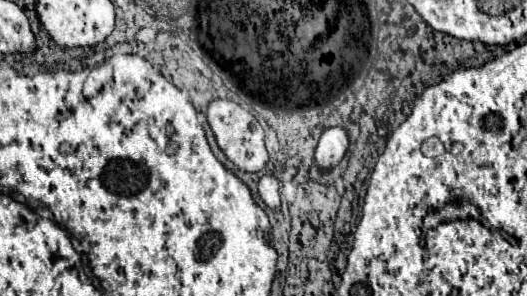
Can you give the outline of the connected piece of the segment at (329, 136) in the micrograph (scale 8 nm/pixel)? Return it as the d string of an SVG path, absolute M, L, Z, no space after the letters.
M331 127L327 129L315 149L315 165L321 173L331 171L335 165L339 165L339 161L343 159L345 151L347 151L349 139L347 139L347 131L341 127Z

